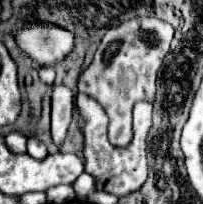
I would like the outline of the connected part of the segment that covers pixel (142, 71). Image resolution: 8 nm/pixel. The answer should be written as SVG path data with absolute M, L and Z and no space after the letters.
M132 18L110 28L96 54L92 64L80 74L78 92L88 94L100 106L104 106L106 114L110 116L108 136L114 146L126 146L132 138L132 108L138 100L154 102L156 94L156 74L162 66L164 56L170 50L172 40L172 26L158 20L158 18Z

